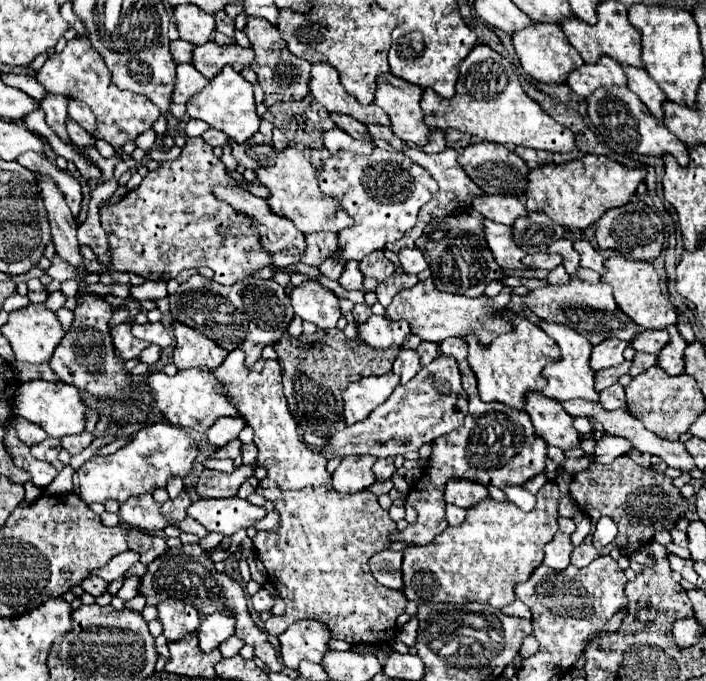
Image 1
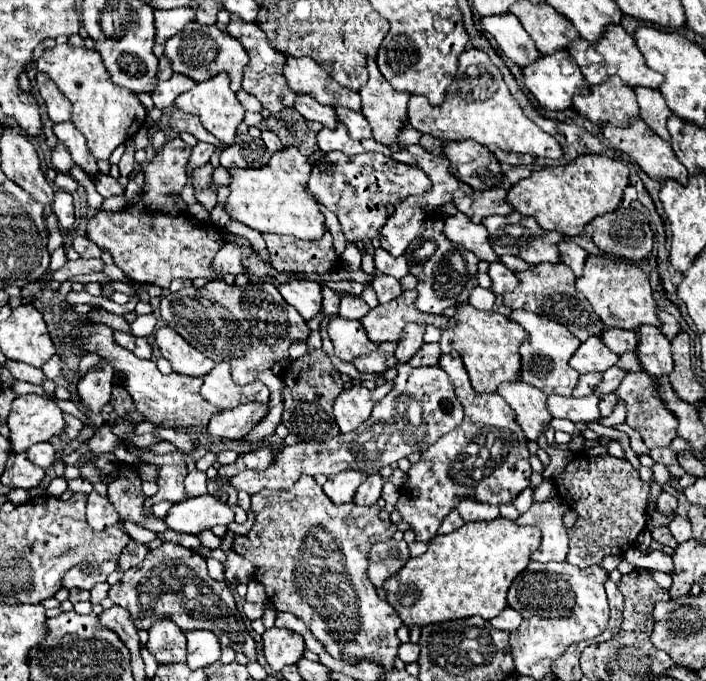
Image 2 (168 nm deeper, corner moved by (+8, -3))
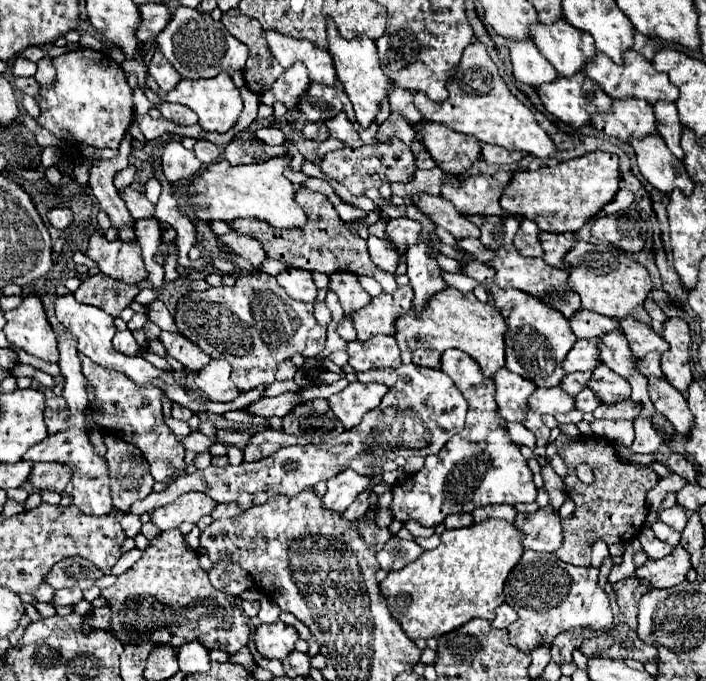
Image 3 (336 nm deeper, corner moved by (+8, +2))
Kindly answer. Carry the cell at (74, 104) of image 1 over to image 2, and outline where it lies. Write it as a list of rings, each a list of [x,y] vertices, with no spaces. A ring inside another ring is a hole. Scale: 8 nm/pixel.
[[[38,73],[36,75],[36,85],[38,85],[38,91],[40,91],[44,103],[46,103],[48,117],[54,123],[68,121],[70,119],[70,101],[58,91],[58,87],[54,85],[54,81],[46,79],[46,75]]]

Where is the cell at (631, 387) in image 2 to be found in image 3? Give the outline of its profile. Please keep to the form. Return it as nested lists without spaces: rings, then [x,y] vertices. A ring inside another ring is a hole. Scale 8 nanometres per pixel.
[[[606,364],[598,366],[598,370],[592,372],[592,380],[588,382],[588,386],[606,404],[614,404],[614,402],[626,400],[630,396],[630,384],[622,376],[614,374]]]

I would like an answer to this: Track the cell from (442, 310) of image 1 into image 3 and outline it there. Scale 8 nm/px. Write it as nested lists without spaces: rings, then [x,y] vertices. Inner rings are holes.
[[[400,286],[394,294],[380,294],[372,298],[368,306],[352,314],[358,340],[368,340],[376,334],[396,334],[396,320],[412,306],[414,290],[410,286]]]

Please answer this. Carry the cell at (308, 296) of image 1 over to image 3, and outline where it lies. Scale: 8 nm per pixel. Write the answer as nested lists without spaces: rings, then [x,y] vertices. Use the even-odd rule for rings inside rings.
[[[288,268],[286,272],[276,276],[278,284],[286,290],[286,294],[300,302],[314,302],[316,300],[316,286],[308,270]]]

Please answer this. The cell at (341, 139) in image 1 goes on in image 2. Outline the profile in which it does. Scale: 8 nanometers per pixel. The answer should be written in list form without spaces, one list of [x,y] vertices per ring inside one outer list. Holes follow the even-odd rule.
[[[338,123],[334,129],[324,127],[318,133],[318,147],[320,151],[328,153],[328,151],[342,151],[346,155],[356,155],[356,153],[364,153],[364,147],[360,145],[360,141],[352,141],[348,137],[348,131],[344,127],[344,123]]]

